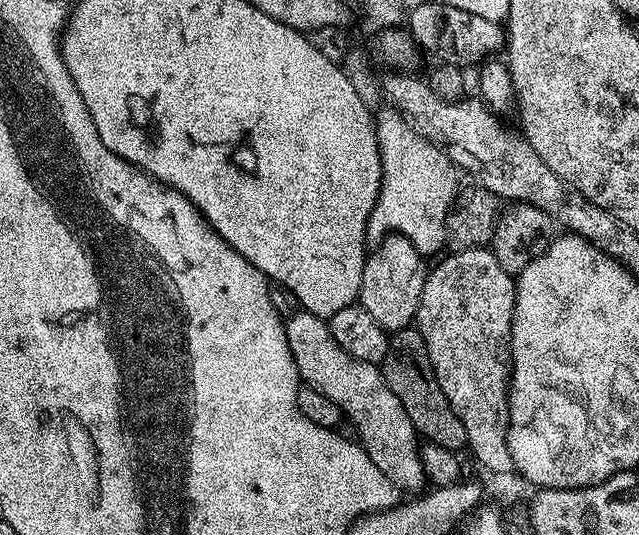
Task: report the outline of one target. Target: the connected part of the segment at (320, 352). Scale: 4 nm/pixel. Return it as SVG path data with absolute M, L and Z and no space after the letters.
M304 310L297 311L290 319L286 319L288 349L291 350L296 364L298 377L308 386L317 388L326 394L340 408L357 408L357 364L362 359L356 359L347 354L335 338L331 336L328 321L324 317L313 315Z

